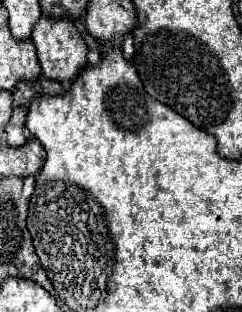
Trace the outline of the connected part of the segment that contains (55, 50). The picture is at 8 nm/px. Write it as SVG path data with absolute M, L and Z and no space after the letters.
M41 16L37 26L33 28L31 40L37 48L37 58L39 58L43 76L47 80L57 80L57 82L63 82L63 86L71 86L75 78L81 74L81 70L87 68L87 46L71 20L67 18L51 20L47 16Z

